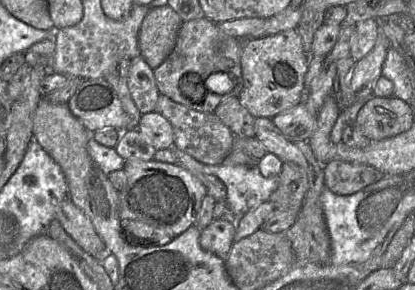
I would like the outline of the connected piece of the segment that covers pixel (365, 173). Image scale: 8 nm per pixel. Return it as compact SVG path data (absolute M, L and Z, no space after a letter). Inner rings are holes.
M330 160L323 164L324 186L337 195L351 195L385 175L372 166Z

